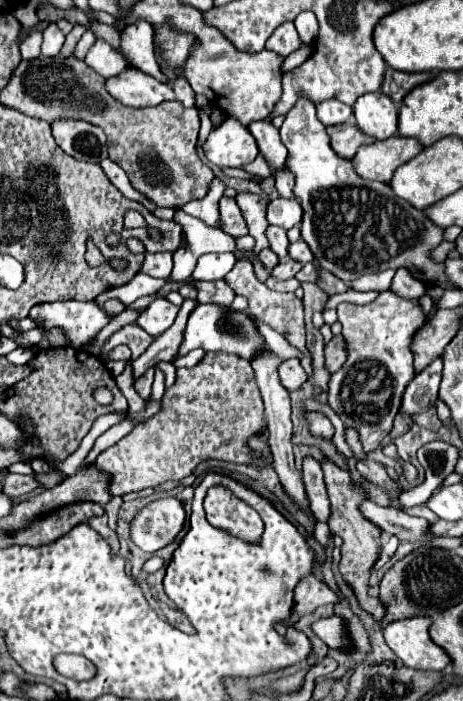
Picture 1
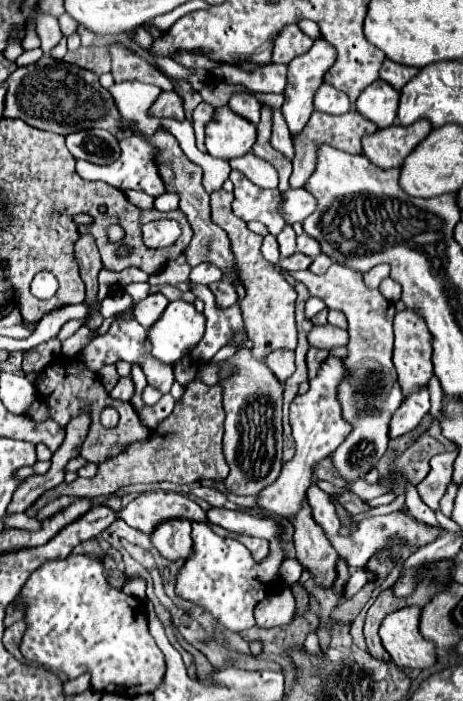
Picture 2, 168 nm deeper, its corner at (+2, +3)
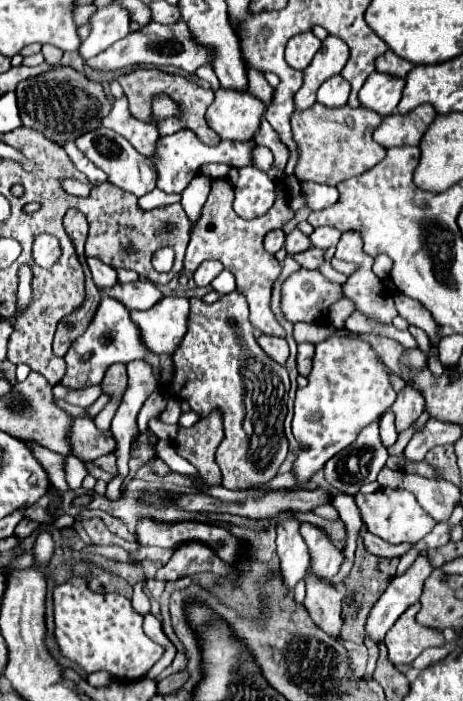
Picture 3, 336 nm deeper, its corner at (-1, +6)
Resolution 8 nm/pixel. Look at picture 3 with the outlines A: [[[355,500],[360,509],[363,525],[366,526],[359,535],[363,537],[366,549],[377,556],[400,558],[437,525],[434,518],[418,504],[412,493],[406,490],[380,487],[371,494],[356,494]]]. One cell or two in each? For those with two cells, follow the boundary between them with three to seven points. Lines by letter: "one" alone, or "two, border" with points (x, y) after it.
A: two, border (366, 529), (390, 543), (406, 542), (411, 545)

